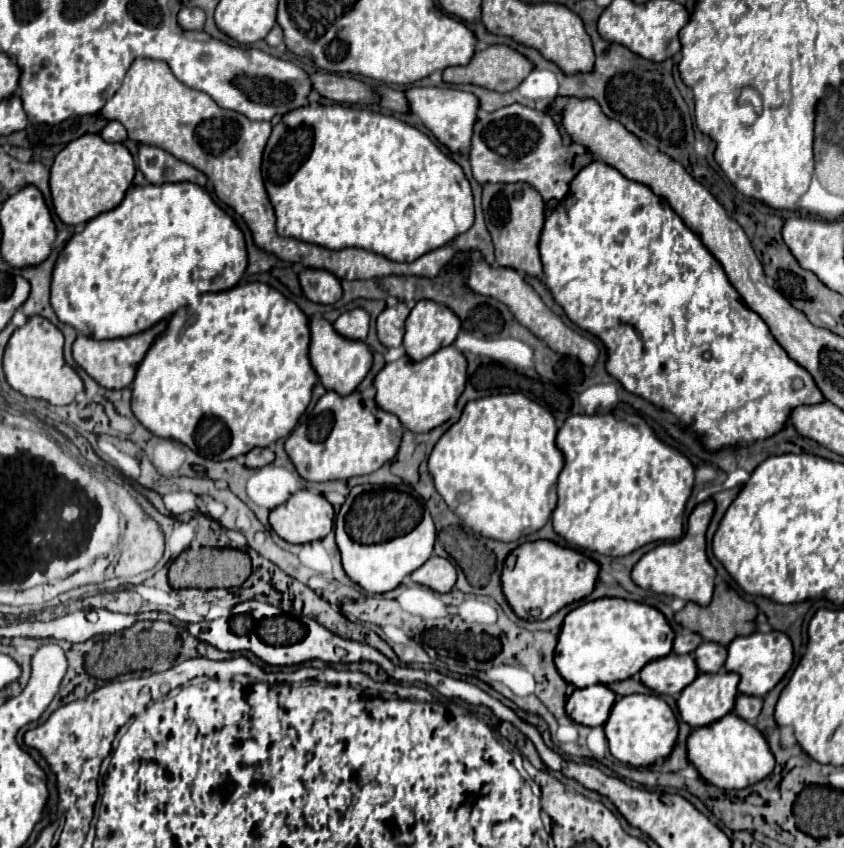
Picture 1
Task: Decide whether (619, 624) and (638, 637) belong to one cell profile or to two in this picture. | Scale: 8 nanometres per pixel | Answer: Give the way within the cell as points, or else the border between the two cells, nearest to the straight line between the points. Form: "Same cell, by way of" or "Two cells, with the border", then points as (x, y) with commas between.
Same cell, by way of (629, 634)

